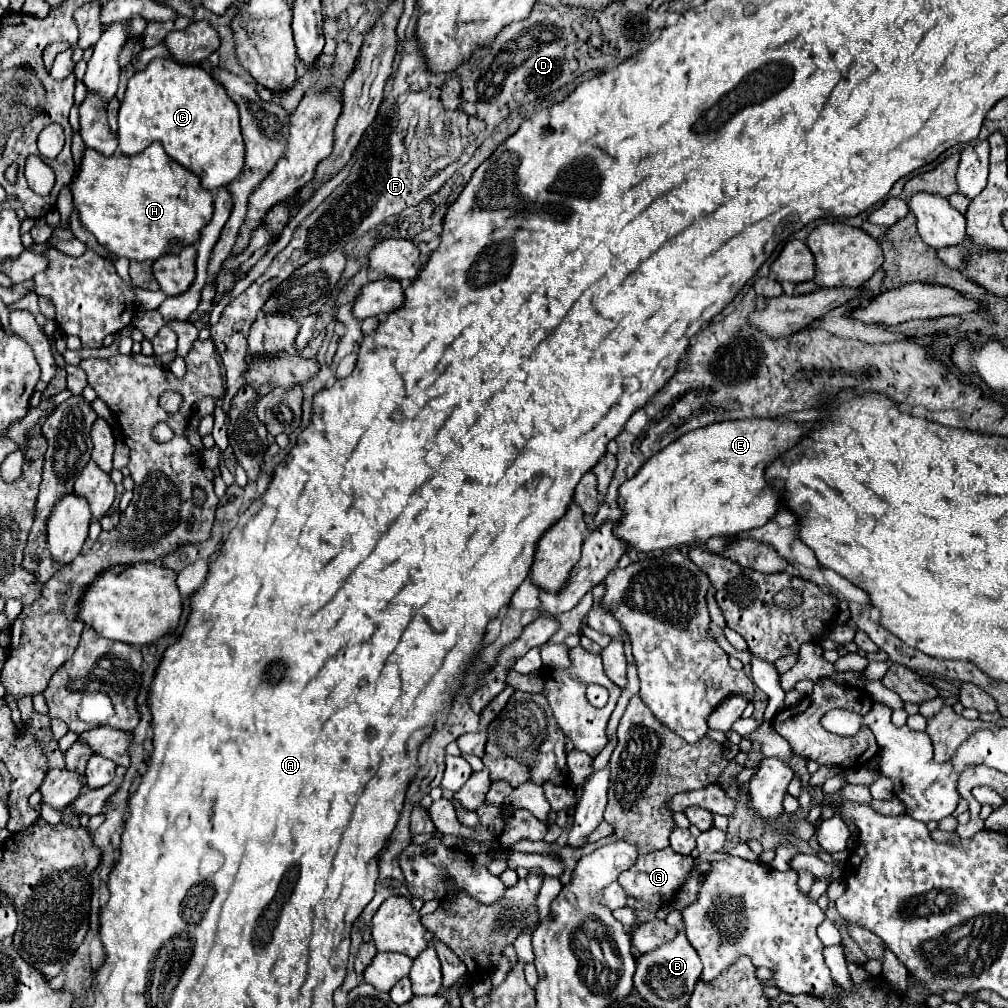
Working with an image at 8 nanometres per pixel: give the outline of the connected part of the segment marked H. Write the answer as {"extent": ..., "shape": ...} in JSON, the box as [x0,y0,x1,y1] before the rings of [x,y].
{"extent":[71,142,211,260],"shape":[[[153,142],[145,152],[135,156],[103,156],[93,148],[85,148],[81,166],[71,182],[73,204],[79,212],[83,228],[87,228],[101,246],[105,246],[115,256],[129,260],[157,260],[171,250],[171,240],[177,238],[179,244],[195,244],[199,240],[201,228],[211,220],[211,192],[201,188],[199,178],[193,172],[171,160],[163,150],[163,144]]]}

